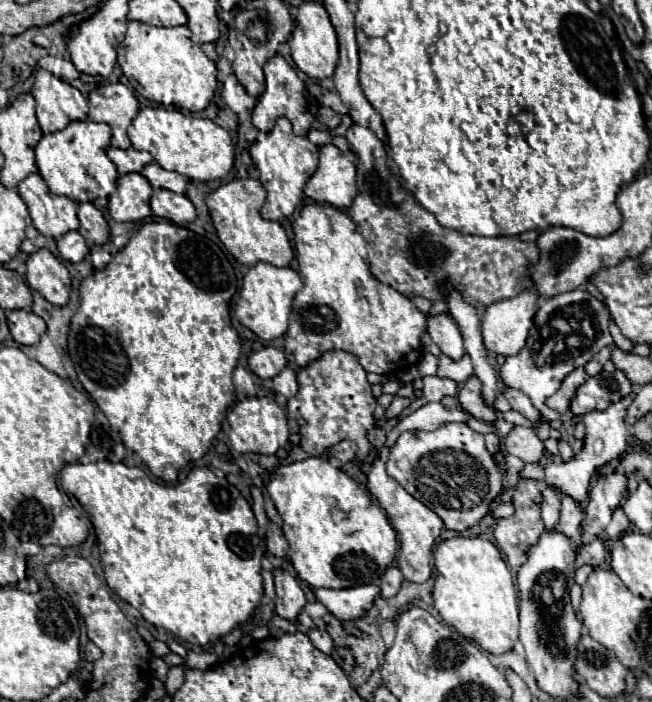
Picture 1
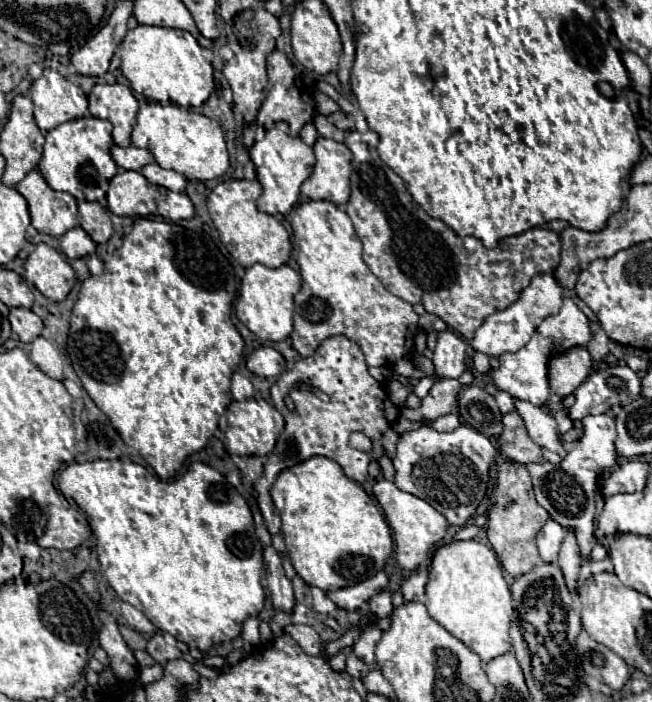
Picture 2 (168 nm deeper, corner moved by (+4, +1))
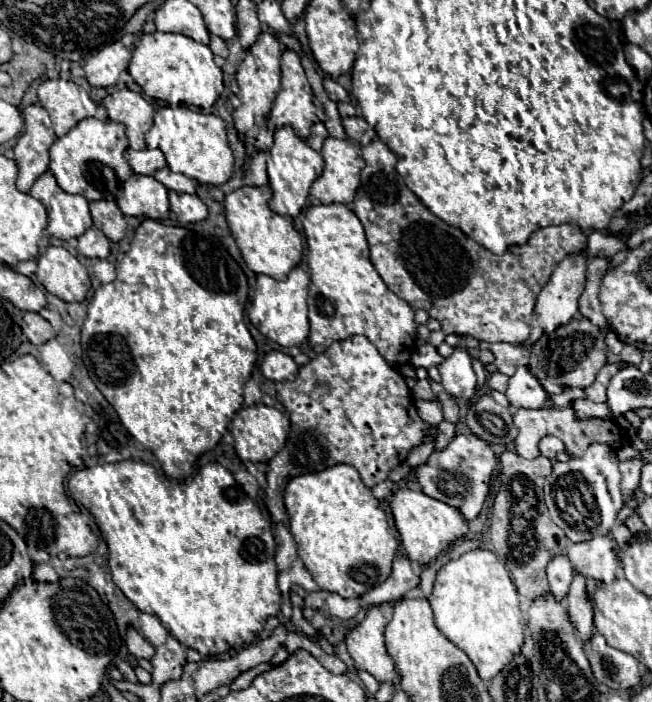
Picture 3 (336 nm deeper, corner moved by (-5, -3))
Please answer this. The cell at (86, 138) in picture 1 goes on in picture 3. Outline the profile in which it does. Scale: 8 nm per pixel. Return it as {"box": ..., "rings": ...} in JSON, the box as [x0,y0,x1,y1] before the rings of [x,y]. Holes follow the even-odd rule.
{"box":[49,118,133,200],"rings":[[[85,118],[67,136],[59,138],[49,150],[49,171],[53,172],[57,184],[69,194],[81,194],[87,200],[111,200],[121,190],[123,182],[133,174],[125,160],[129,140],[125,126],[113,120]]]}

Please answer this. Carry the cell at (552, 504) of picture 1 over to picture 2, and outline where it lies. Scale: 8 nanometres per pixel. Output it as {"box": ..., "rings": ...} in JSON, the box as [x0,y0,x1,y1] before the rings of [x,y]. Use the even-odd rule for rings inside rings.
{"box":[538,518,566,562],"rings":[[[548,518],[546,524],[540,528],[540,532],[538,532],[538,550],[540,550],[540,558],[544,562],[546,560],[556,562],[558,548],[560,548],[560,542],[562,542],[564,534],[566,534],[566,530],[554,518]]]}

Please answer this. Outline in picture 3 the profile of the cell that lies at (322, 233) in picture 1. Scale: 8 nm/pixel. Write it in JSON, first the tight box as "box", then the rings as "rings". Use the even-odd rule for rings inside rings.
{"box":[303,204,417,366],"rings":[[[319,204],[311,206],[303,218],[303,233],[307,243],[307,264],[311,272],[311,284],[309,284],[309,322],[311,322],[311,334],[309,342],[313,350],[319,354],[323,352],[331,342],[345,340],[355,334],[367,336],[381,352],[381,356],[397,366],[409,360],[411,350],[415,346],[415,330],[417,324],[413,320],[411,306],[401,300],[397,294],[393,294],[387,284],[381,280],[377,270],[373,268],[369,260],[369,244],[363,232],[363,226],[355,212],[345,204]]]}

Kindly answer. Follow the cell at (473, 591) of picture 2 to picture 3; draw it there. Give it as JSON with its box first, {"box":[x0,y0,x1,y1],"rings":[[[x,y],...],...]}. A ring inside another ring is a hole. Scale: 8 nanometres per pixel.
{"box":[429,550,525,682],"rings":[[[471,550],[447,562],[439,572],[429,596],[435,626],[475,664],[481,680],[491,682],[523,646],[525,616],[519,608],[517,588],[499,556],[491,550]]]}

